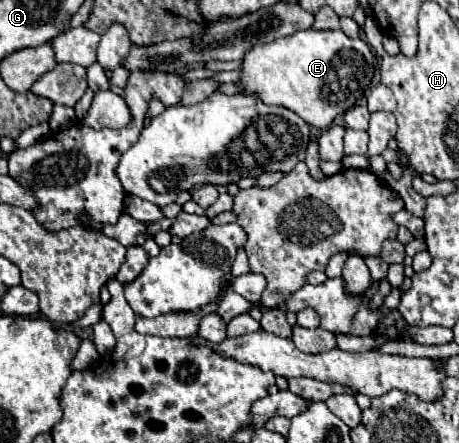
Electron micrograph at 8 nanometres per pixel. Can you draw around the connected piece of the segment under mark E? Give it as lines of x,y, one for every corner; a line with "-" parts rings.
300,30
246,52
240,82
246,94
256,94
264,104
284,106
322,130
364,96
372,76
374,56
362,38
348,38
342,30

